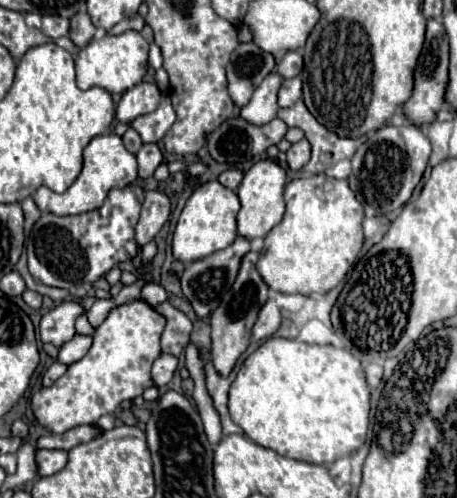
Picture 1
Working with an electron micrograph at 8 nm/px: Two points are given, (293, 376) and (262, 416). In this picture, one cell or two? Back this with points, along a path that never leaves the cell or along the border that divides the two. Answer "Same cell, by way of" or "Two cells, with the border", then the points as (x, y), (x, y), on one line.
Same cell, by way of (281, 391)

